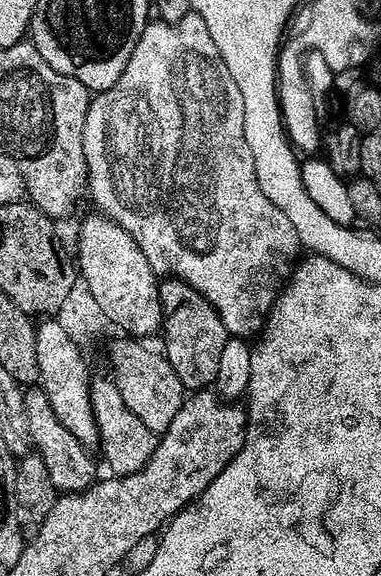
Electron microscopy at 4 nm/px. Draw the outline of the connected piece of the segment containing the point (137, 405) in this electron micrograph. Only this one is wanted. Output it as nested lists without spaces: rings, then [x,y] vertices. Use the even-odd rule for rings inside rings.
[[[118,337],[109,348],[111,364],[115,367],[113,379],[121,398],[125,398],[125,406],[149,426],[149,430],[162,434],[173,422],[173,414],[181,410],[185,399],[185,389],[162,351],[155,352],[145,348],[140,341],[133,338]]]

